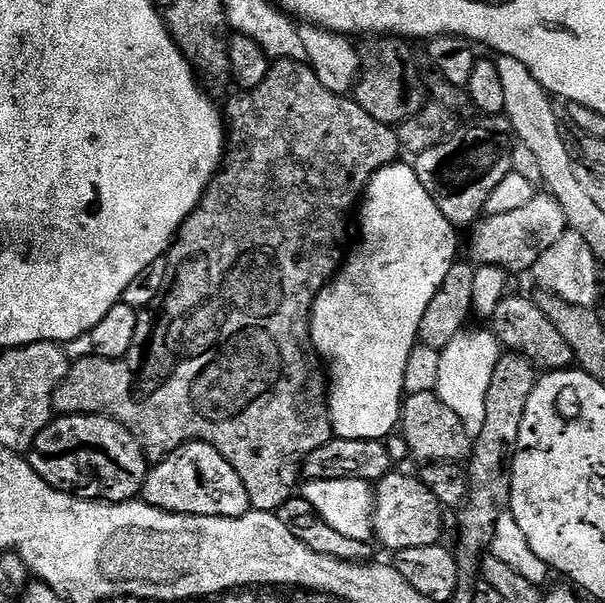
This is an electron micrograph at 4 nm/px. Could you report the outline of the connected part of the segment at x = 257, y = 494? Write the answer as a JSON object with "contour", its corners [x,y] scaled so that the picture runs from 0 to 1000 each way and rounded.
{"contour":[[[458,100],[451,104],[450,114],[440,123],[440,129],[433,129],[433,136],[426,143],[398,151],[397,159],[390,159],[377,172],[377,186],[374,179],[374,250],[364,275],[362,285],[350,294],[344,312],[337,318],[337,327],[327,335],[327,342],[307,362],[307,368],[291,385],[291,396],[284,400],[283,411],[274,420],[278,439],[274,441],[274,461],[271,463],[271,479],[261,488],[261,494],[255,494],[255,501],[248,501],[245,511],[236,512],[230,519],[231,532],[225,542],[221,554],[221,567],[215,574],[215,580],[203,590],[200,597],[177,597],[157,587],[139,590],[134,597],[121,597],[112,605],[112,619],[109,627],[102,627],[102,633],[96,640],[96,647],[89,647],[86,655],[86,682],[101,690],[182,690],[193,697],[202,706],[208,706],[208,713],[215,713],[215,720],[221,720],[221,726],[235,741],[238,741],[238,758],[246,766],[273,763],[278,755],[288,746],[294,746],[304,736],[316,736],[321,730],[331,730],[337,736],[354,740],[354,746],[360,746],[360,753],[367,753],[367,760],[374,760],[374,766],[380,766],[380,773],[387,773],[387,786],[393,786],[393,793],[400,793],[400,806],[407,806],[407,819],[413,819],[413,833],[417,834],[415,847],[418,849],[455,849],[461,846],[469,834],[481,829],[486,818],[491,814],[489,794],[496,796],[502,763],[516,748],[532,741],[550,723],[549,695],[542,685],[542,632],[539,629],[537,612],[532,609],[532,599],[516,572],[516,509],[522,499],[522,489],[529,486],[549,466],[549,459],[562,449],[564,438],[572,430],[572,405],[569,411],[569,390],[575,385],[575,363],[583,363],[585,347],[593,340],[602,313],[615,299],[615,290],[625,282],[631,282],[641,272],[656,270],[658,260],[663,257],[664,247],[661,242],[661,229],[656,214],[645,206],[625,202],[625,196],[612,196],[612,189],[605,189],[605,182],[598,182],[598,176],[592,176],[592,169],[585,163],[577,163],[574,158],[549,154],[526,133],[519,114],[511,104],[486,100]]]}

